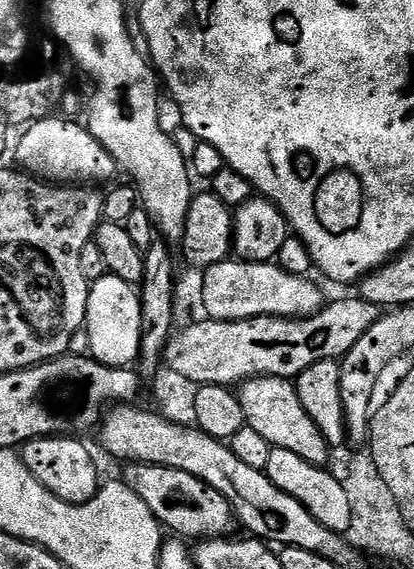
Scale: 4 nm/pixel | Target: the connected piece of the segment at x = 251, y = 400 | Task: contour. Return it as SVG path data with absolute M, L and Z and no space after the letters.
M253 377L241 384L238 396L244 412L244 423L259 431L273 449L289 449L306 463L327 466L330 446L318 431L314 419L306 415L302 399L298 399L295 384L286 377Z

